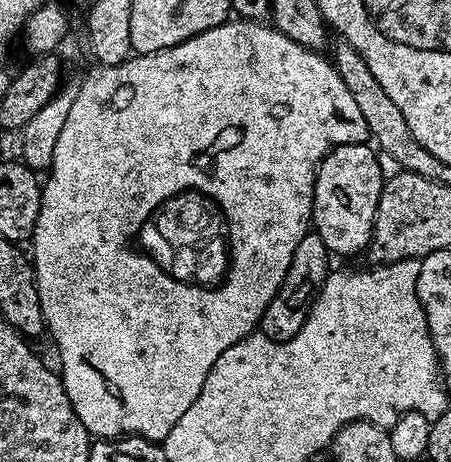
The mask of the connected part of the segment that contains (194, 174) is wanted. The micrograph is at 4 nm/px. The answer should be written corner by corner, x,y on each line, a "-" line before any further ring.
227,20
223,26
217,26
208,32
196,35
195,38
184,40
167,50
157,50
155,54
131,56
118,66
91,65
90,75
84,80
81,79
76,104
72,104
72,112
68,112
68,121
64,123
64,129
60,131
60,140
56,140
56,152
48,167
50,179
45,179
42,188
42,203
40,212
36,216
32,235
34,282
38,285
38,295
49,337
54,337
54,342
58,345
58,358
62,361
60,377
68,392
68,400
72,400
72,408
76,412
76,416
80,416
80,424
84,424
86,431
95,439
113,440
123,436
137,436
146,438
149,442
161,443
165,440
168,432
172,432
176,420
180,420
180,416
184,416
184,412
188,412
188,408
192,408
196,396
200,396
200,388
204,388
204,380
208,380
208,372
212,372
212,364
216,364
220,352
232,348
232,344
236,344
240,339
248,337
249,334
255,333
259,329
262,314
268,308
272,296
276,296
284,276
288,272
288,264
292,264
292,252
296,252
296,244
300,244
300,240
304,240
304,236
311,233
314,212
314,177
318,174
318,164
322,161
322,157
336,146
351,146
354,142
365,143
367,141
364,115
360,113
356,100
352,100
352,92
348,92
348,88
344,88
344,80
340,80
338,69
334,66
333,61
317,50
309,50
288,40
288,36
284,36
273,25
262,25
266,24
258,20

